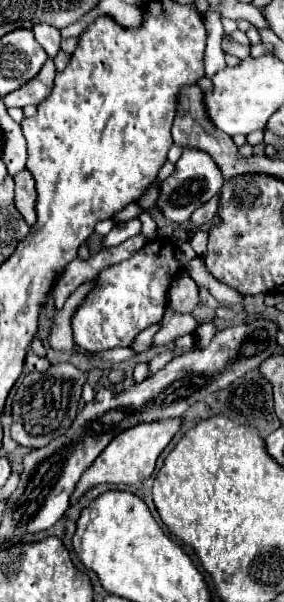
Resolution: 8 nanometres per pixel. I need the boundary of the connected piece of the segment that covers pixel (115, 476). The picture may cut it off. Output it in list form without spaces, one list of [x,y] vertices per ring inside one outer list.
[[[169,418],[169,420],[159,420],[159,422],[149,422],[149,424],[137,424],[119,436],[113,438],[113,442],[101,452],[101,456],[87,468],[87,472],[81,476],[71,502],[75,502],[83,492],[87,492],[91,486],[109,482],[109,484],[139,484],[147,480],[153,470],[159,454],[165,450],[165,446],[171,442],[171,438],[179,432],[183,424],[183,418]]]

